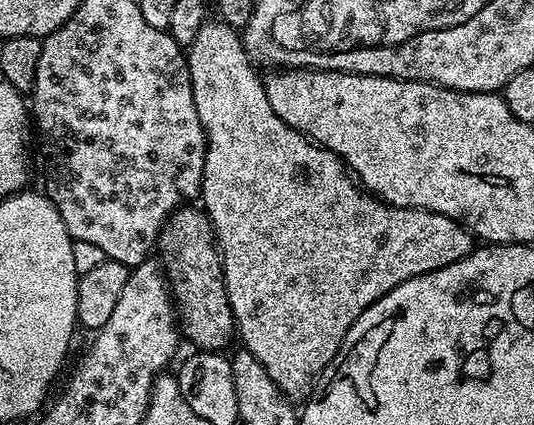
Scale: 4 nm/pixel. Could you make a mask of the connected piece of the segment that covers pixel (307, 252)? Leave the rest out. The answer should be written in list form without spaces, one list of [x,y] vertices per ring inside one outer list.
[[[207,21],[203,23],[200,33],[196,33],[196,41],[192,41],[188,48],[186,64],[190,70],[192,81],[192,97],[196,101],[196,113],[206,130],[206,160],[202,174],[202,189],[200,203],[214,226],[214,237],[218,245],[218,254],[222,257],[222,275],[226,281],[226,292],[232,305],[232,313],[236,324],[237,334],[242,335],[241,346],[264,365],[268,377],[276,381],[276,385],[291,401],[305,401],[314,391],[314,380],[321,375],[322,370],[336,357],[348,329],[380,297],[384,297],[396,285],[408,281],[417,275],[423,275],[436,269],[444,269],[444,265],[452,265],[475,250],[476,239],[466,228],[444,217],[440,213],[425,211],[422,207],[394,207],[386,203],[377,195],[371,195],[356,182],[345,163],[332,154],[328,149],[301,135],[292,129],[276,113],[272,113],[272,105],[268,105],[265,82],[254,70],[255,64],[246,54],[244,39],[235,28],[229,27],[224,21]]]

